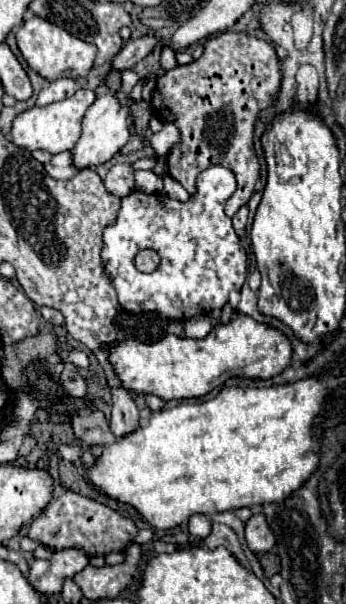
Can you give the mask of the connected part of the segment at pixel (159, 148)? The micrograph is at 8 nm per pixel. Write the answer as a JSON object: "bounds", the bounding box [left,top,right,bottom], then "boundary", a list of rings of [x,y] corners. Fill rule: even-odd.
{"bounds":[151,123,179,157],"boundary":[[[165,123],[159,133],[151,135],[151,147],[157,157],[165,157],[177,141],[179,141],[179,131],[171,123]]]}

